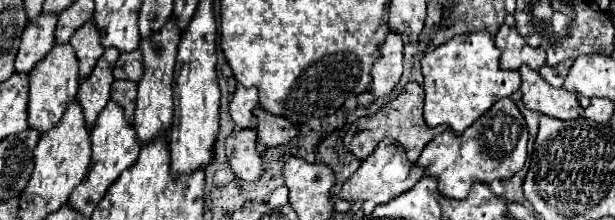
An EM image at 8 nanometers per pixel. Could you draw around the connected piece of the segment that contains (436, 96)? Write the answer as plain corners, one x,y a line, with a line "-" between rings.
487,30
453,36
433,52
427,52
421,58
425,76
425,122
431,128
447,124
455,132
465,132
499,98
517,92
521,86
520,74
517,70
501,70
499,56
501,52

